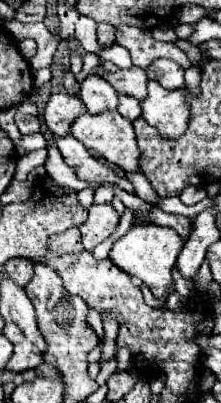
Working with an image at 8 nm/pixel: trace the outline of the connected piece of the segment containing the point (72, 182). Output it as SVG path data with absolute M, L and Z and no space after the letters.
M54 144L48 148L48 160L46 160L44 166L48 170L50 180L54 184L58 184L58 186L66 186L66 188L70 188L74 192L80 192L84 188L92 188L92 190L98 188L98 186L92 186L92 184L84 184L84 180L80 180L76 176L76 172L72 172L72 168L62 160L62 156L60 156L60 152L58 152L58 148Z

